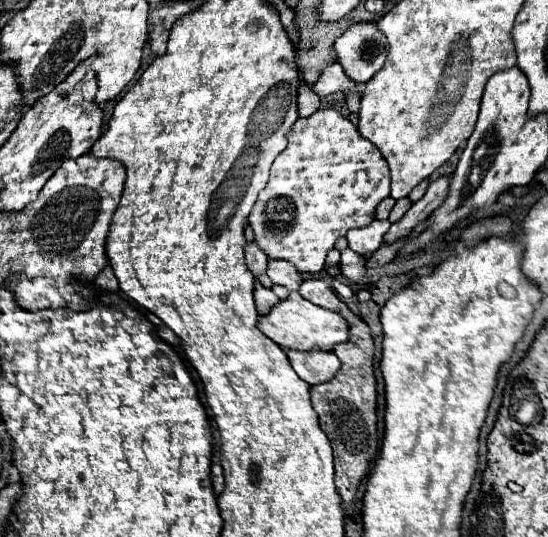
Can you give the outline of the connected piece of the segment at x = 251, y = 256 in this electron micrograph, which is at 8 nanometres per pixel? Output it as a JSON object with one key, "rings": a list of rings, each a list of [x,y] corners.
{"rings":[[[254,240],[248,242],[248,244],[244,246],[244,252],[246,252],[246,262],[248,262],[252,274],[254,274],[256,278],[258,278],[260,274],[264,274],[264,272],[266,272],[266,260],[268,260],[268,256],[258,248],[258,244],[256,244]]]}

